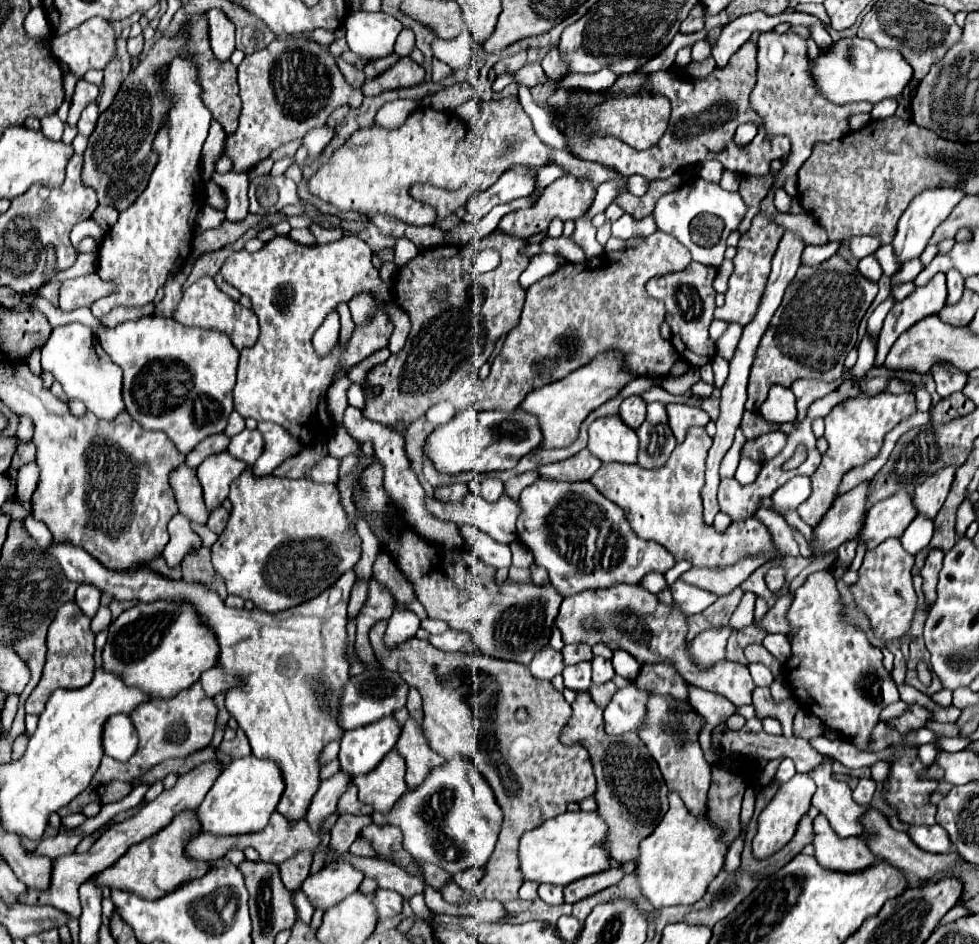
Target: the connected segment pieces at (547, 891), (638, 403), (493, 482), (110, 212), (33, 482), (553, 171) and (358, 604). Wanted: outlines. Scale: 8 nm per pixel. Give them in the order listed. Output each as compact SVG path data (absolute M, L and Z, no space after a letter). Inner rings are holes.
M545 883L545 885L539 885L537 895L539 895L539 899L543 899L549 905L561 905L563 903L563 887L549 887Z
M633 395L633 397L627 397L623 403L621 403L621 421L631 427L631 429L637 429L643 421L645 421L645 407L647 403L639 397L639 395Z
M483 479L480 495L487 501L497 501L503 493L503 483L499 479Z
M99 205L97 211L93 213L93 221L99 223L105 231L117 221L117 217L119 217L119 211L113 207L105 207L105 205Z
M35 461L23 465L19 469L19 479L17 479L17 497L21 501L31 501L33 491L37 489L37 481L39 481L39 467Z
M547 165L547 167L541 167L537 169L535 173L535 183L537 187L535 189L545 189L547 185L551 185L555 179L559 179L565 171L559 167L559 165Z
M359 579L355 581L353 589L351 589L351 601L349 601L349 619L355 619L359 609L363 607L363 603L367 601L367 587L369 587L369 579Z

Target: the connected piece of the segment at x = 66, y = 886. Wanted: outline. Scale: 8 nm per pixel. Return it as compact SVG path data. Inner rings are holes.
M209 761L209 763L203 763L199 767L195 767L193 771L189 771L187 775L183 775L181 779L177 779L177 785L169 791L163 791L155 801L143 805L133 817L125 819L123 823L117 823L113 825L107 833L103 833L87 853L71 853L71 855L63 855L63 857L57 857L53 861L53 871L51 871L51 883L45 891L39 891L39 889L27 889L25 895L21 895L19 903L23 905L51 905L75 919L81 917L81 905L79 905L79 887L81 883L89 881L93 875L105 871L107 867L111 867L121 855L127 853L127 849L135 843L141 843L143 839L149 839L151 835L159 833L163 827L167 827L171 823L171 819L183 811L195 811L201 801L205 799L207 791L211 789L211 785L215 783L217 775L221 773L221 765L215 763L215 761Z

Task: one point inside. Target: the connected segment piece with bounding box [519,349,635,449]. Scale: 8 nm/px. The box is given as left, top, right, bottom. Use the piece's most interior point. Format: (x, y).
(561, 407)

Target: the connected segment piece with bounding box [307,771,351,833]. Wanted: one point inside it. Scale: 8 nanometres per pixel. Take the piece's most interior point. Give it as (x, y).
(324, 803)

